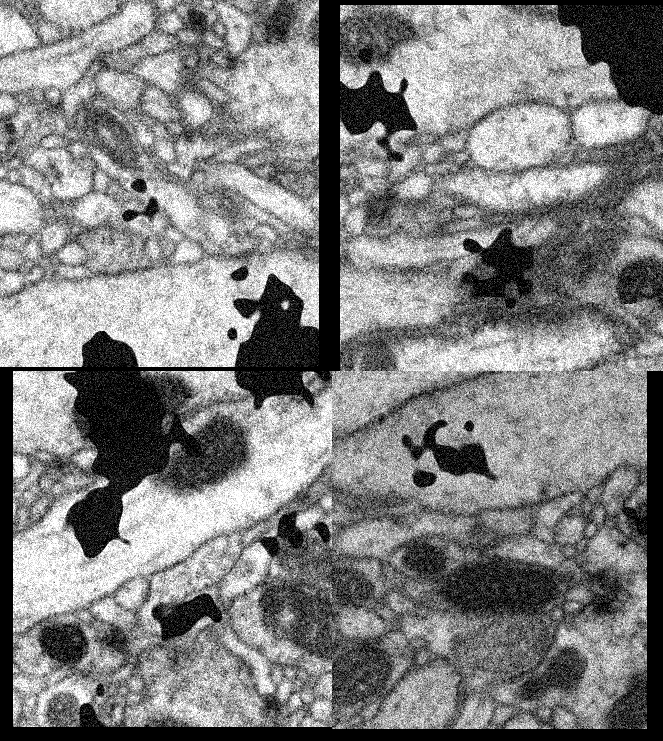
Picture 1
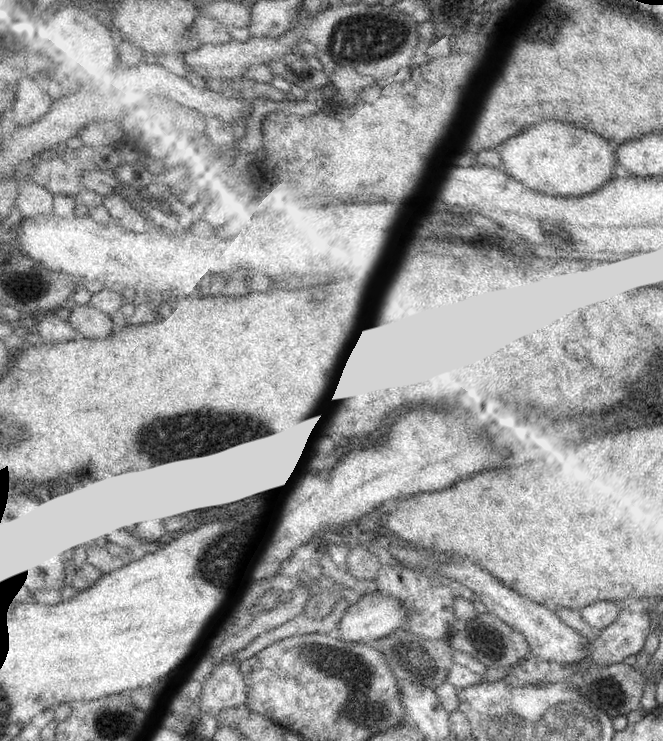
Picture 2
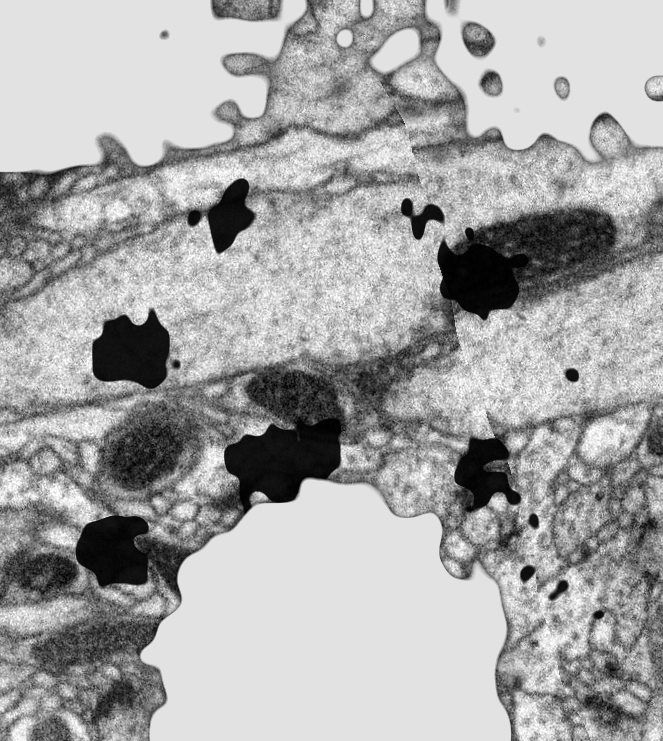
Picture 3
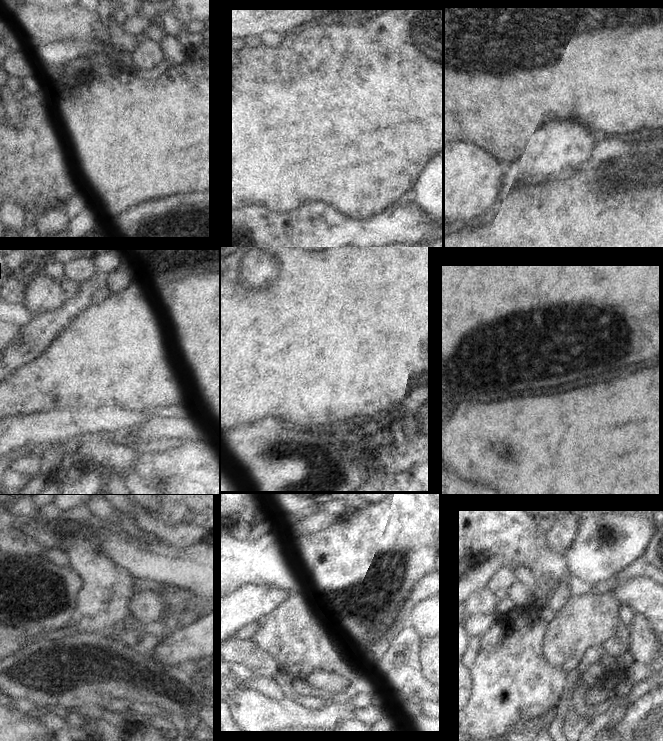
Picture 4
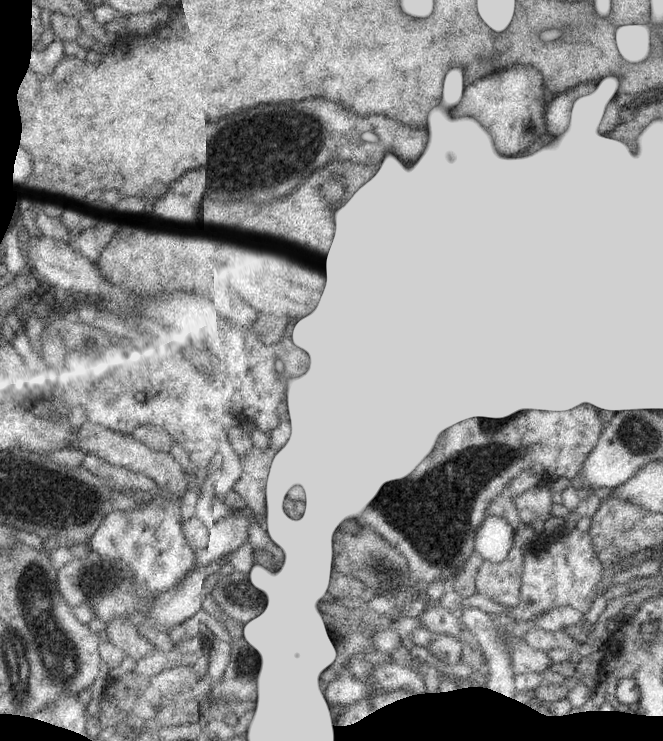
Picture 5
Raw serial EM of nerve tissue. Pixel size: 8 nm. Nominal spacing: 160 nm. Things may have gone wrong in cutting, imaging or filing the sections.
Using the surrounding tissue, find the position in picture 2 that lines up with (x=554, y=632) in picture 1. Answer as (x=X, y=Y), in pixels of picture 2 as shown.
(x=607, y=736)

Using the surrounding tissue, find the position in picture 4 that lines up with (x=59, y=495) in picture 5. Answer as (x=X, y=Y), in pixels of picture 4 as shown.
(x=14, y=588)

